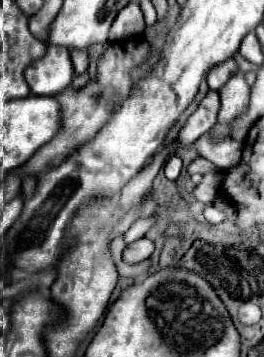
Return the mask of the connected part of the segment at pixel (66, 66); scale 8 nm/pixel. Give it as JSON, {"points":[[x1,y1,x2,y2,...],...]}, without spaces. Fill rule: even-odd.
{"points":[[50,44,44,58,32,62,26,68,24,76,32,94,56,96,58,92,70,86,74,76,70,52,66,48,56,48]]}

